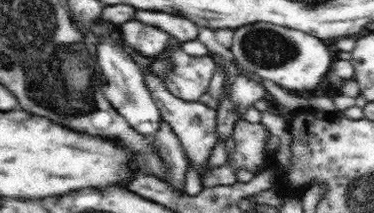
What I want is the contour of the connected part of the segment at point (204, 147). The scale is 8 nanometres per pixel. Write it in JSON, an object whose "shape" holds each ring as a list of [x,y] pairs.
{"shape":[[[121,34],[121,46],[130,53],[130,57],[139,65],[143,66],[145,70],[145,80],[150,93],[152,93],[152,98],[154,99],[155,104],[160,109],[162,118],[171,126],[172,131],[176,134],[176,137],[179,138],[181,146],[185,150],[186,158],[195,171],[199,174],[199,177],[202,179],[204,174],[208,172],[208,169],[204,166],[212,154],[212,149],[216,146],[219,141],[217,134],[217,111],[210,109],[208,105],[198,102],[188,102],[187,100],[182,100],[181,98],[176,98],[167,88],[162,79],[158,79],[152,71],[150,71],[150,64],[152,64],[152,58],[142,56],[141,52],[134,50],[130,47],[126,41],[124,41],[124,36]]]}

